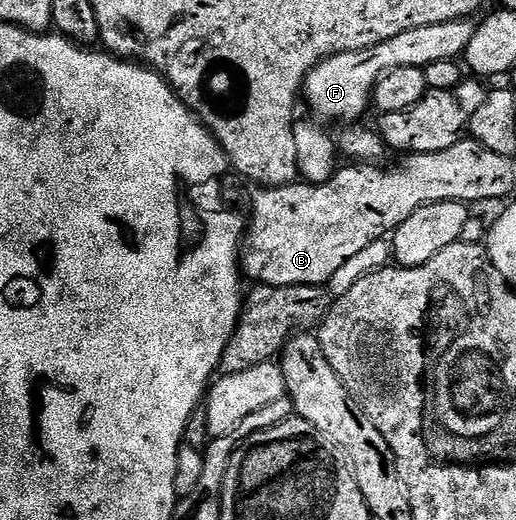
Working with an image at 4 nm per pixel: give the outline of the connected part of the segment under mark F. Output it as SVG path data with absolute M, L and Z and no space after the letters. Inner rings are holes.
M469 19L431 23L431 27L415 27L415 31L403 31L403 35L395 35L395 39L387 39L370 49L340 53L325 61L318 61L314 64L313 70L305 76L304 100L305 97L309 100L314 113L312 116L322 117L317 118L322 122L360 122L357 120L364 115L365 108L367 110L370 108L377 80L385 76L389 70L408 65L424 67L436 61L456 62L471 43L471 35L475 35L476 30L477 25Z

